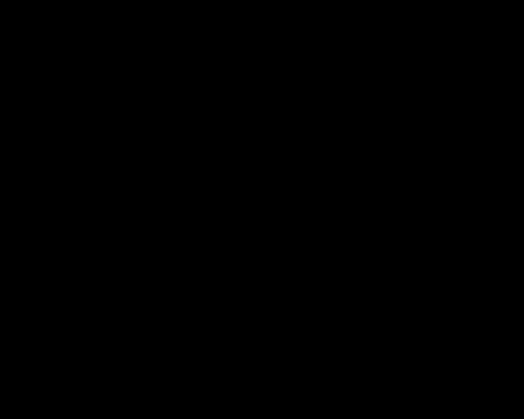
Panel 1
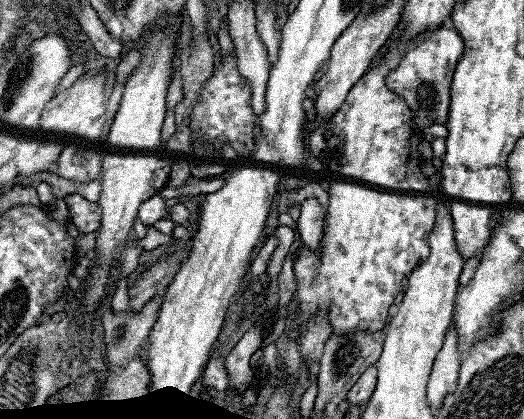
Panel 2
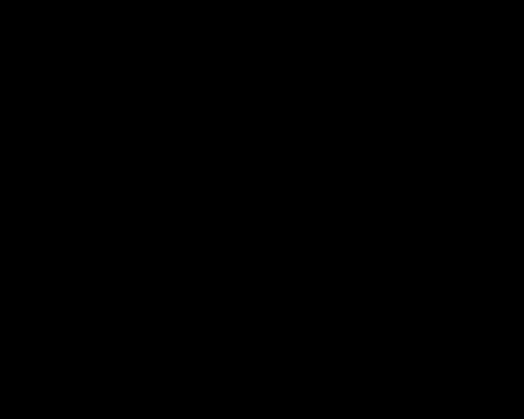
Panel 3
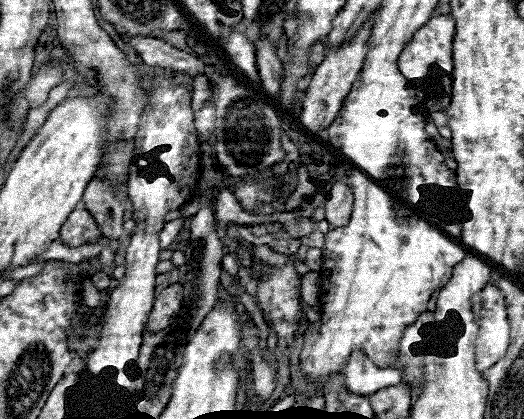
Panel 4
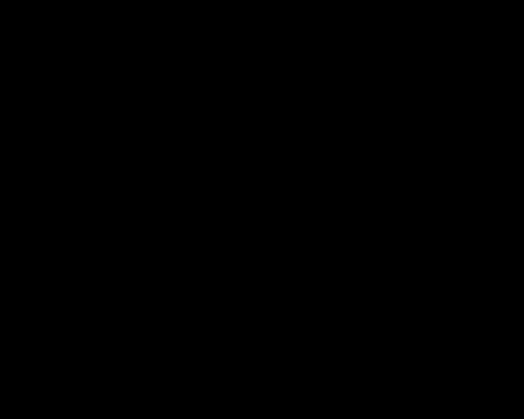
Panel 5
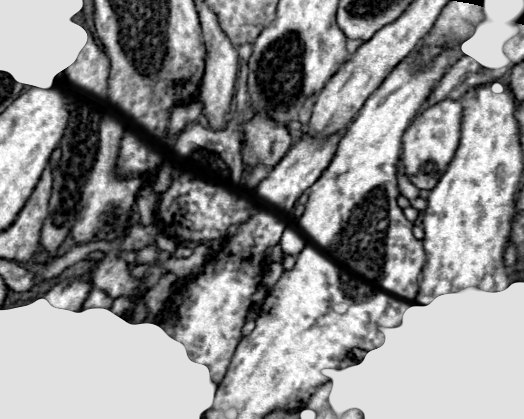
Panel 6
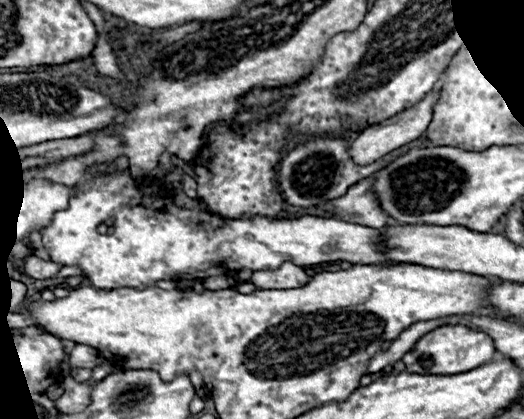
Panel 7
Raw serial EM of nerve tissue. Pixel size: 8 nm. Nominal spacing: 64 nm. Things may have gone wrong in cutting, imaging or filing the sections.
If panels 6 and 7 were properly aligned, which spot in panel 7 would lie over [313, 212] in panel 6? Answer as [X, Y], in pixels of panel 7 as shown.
[336, 281]

